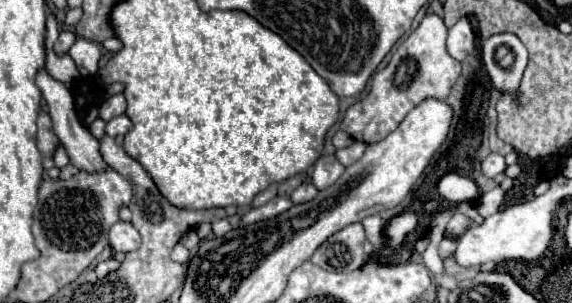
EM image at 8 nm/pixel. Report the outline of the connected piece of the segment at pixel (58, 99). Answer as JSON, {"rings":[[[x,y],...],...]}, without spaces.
{"rings":[[[39,70],[37,74],[37,86],[41,88],[43,92],[43,98],[49,106],[49,114],[51,114],[51,120],[53,120],[53,128],[55,128],[55,134],[57,138],[61,140],[61,144],[65,146],[67,154],[69,154],[69,160],[71,164],[75,164],[79,170],[83,172],[89,172],[89,174],[101,174],[105,170],[109,170],[109,166],[105,164],[101,152],[99,152],[99,140],[95,140],[91,136],[91,132],[81,124],[81,118],[79,118],[79,112],[75,108],[75,100],[73,100],[73,94],[71,90],[67,90],[61,82],[53,80],[47,70]]]}

